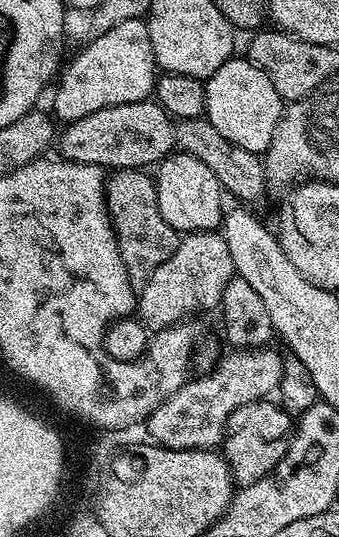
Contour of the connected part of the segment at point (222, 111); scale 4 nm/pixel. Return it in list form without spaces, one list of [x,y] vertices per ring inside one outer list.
[[[232,58],[226,60],[212,76],[208,76],[205,90],[206,120],[233,146],[241,146],[241,150],[264,153],[273,142],[273,130],[277,130],[277,122],[281,118],[285,101],[273,90],[273,82],[269,82],[269,74],[261,70],[252,60]]]

